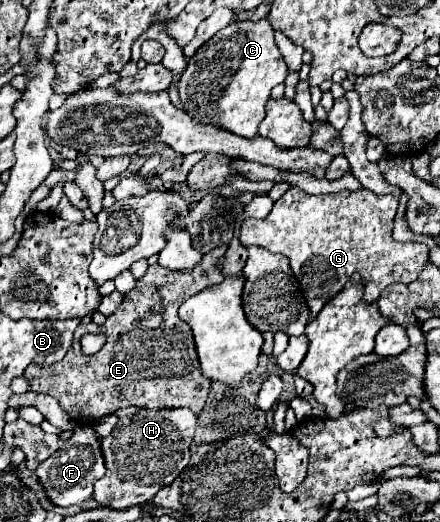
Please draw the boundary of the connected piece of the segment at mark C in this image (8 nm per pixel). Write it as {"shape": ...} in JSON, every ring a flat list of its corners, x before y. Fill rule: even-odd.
{"shape":[[267,19,233,21,217,31,189,59,179,79,179,99,185,111,199,123,211,123,245,139,255,139,265,115,265,103,275,85,283,83,287,63,273,41,273,27]]}

